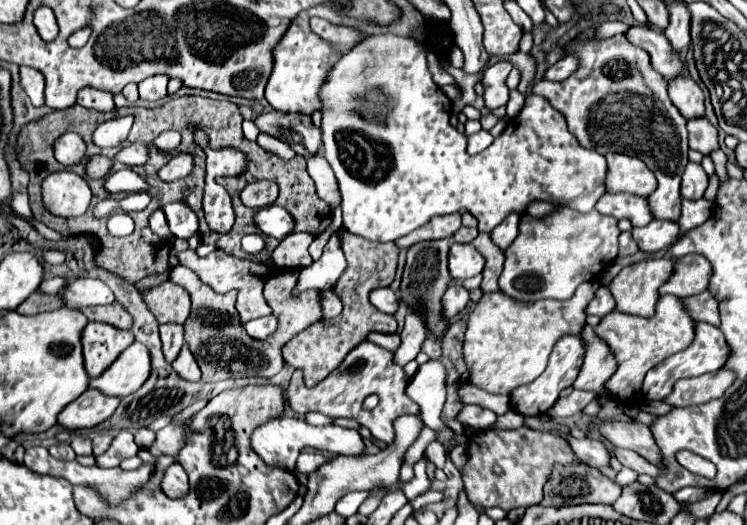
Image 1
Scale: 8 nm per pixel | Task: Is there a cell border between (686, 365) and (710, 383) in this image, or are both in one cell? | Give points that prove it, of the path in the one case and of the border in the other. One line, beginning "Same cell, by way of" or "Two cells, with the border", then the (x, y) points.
Two cells, with the border (663, 401), (665, 397), (668, 397), (668, 394), (672, 393), (673, 385), (677, 381), (710, 372), (717, 372), (722, 369)

